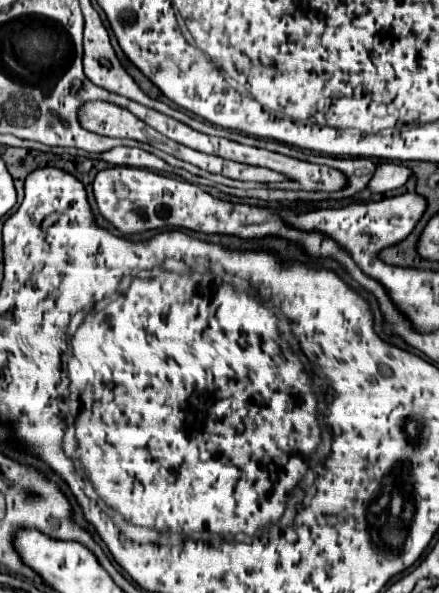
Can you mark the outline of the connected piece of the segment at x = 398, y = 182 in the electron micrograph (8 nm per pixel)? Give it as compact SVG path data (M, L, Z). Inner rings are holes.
M387 162L387 164L381 164L371 180L371 188L375 192L389 192L389 190L395 190L395 188L401 188L407 178L411 176L411 170L407 170L405 166L399 166L399 164L393 164L393 162Z

